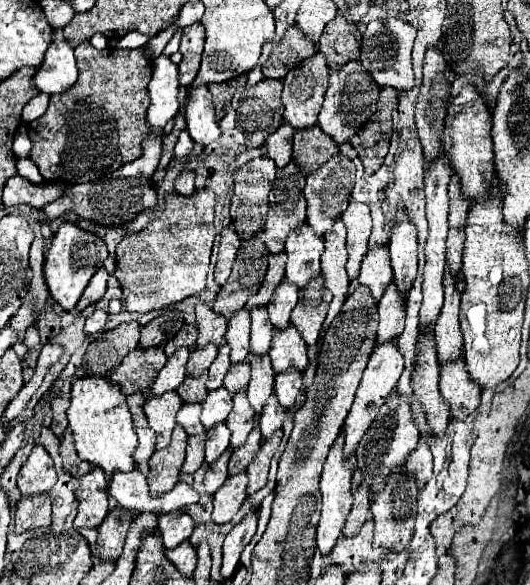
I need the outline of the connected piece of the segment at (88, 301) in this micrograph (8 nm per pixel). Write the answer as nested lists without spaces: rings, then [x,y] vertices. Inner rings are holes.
[[[101,267],[95,275],[93,275],[93,279],[89,281],[89,285],[85,287],[85,291],[83,291],[83,295],[81,295],[81,299],[77,301],[77,311],[83,311],[85,307],[89,307],[89,305],[93,305],[93,303],[97,303],[103,295],[105,295],[105,289],[107,289],[107,271]]]

